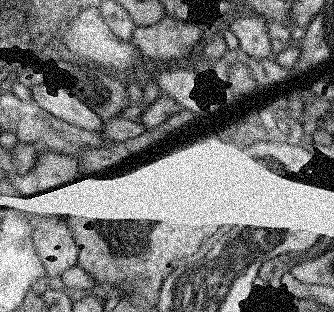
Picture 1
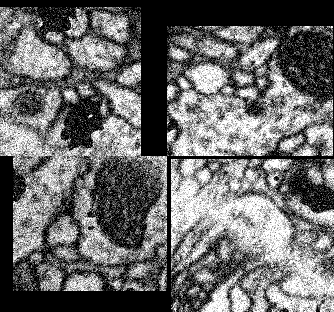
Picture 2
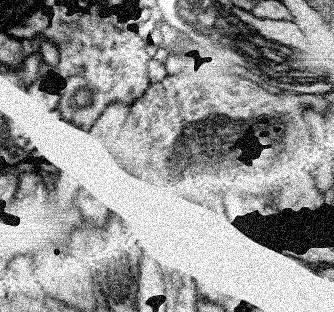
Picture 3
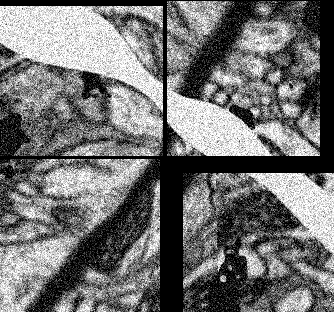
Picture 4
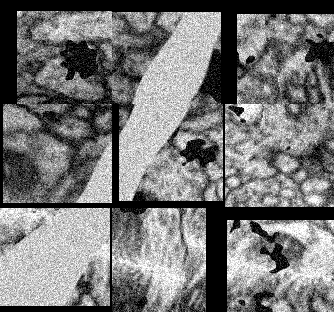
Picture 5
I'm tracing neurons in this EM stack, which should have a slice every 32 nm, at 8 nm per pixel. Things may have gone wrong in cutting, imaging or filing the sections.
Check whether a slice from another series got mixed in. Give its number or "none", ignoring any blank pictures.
none

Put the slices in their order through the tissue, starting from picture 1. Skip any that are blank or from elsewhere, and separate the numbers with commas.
1, 3, 2, 5, 4

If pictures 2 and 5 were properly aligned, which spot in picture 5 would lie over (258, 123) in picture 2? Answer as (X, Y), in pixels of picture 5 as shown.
(299, 126)

